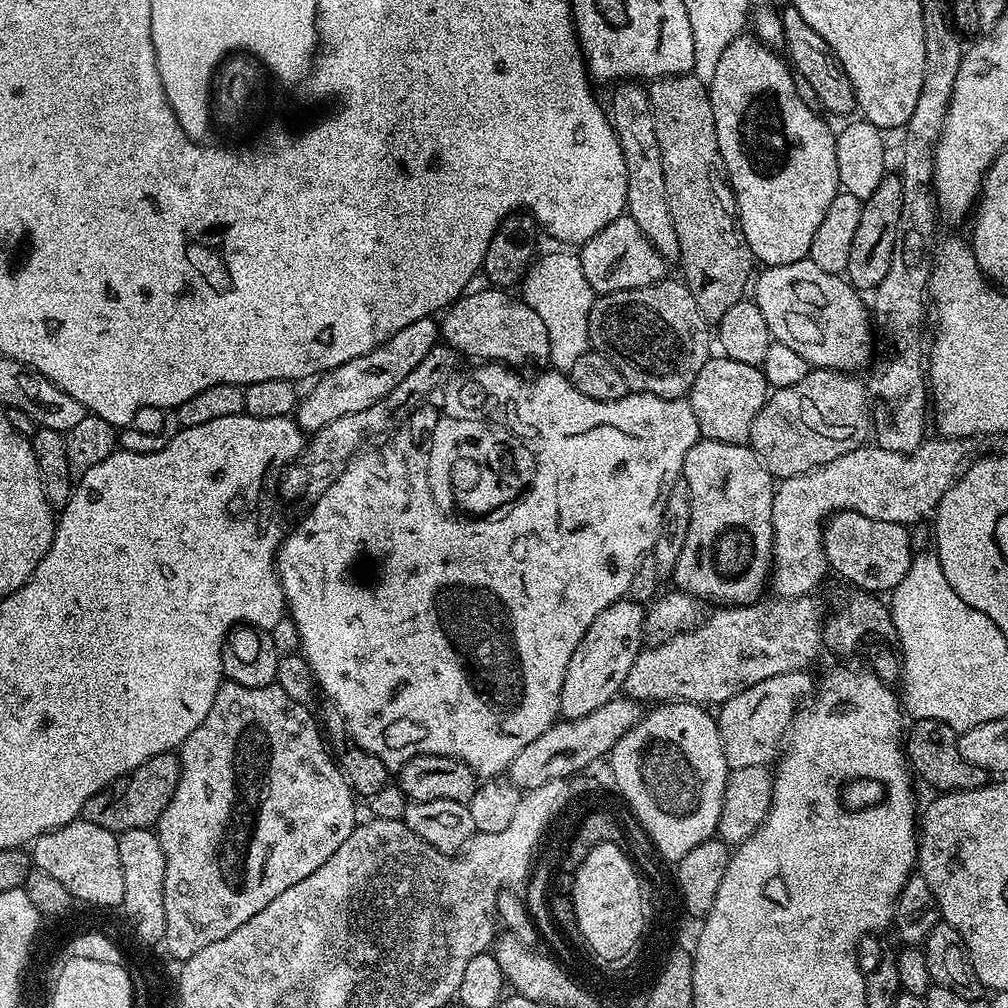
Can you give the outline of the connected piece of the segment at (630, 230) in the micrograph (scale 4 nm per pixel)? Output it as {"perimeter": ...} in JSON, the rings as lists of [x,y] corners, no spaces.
{"perimeter":[[[626,214],[610,222],[610,226],[598,230],[594,238],[582,245],[578,255],[582,262],[582,274],[586,274],[586,282],[590,282],[593,293],[596,294],[645,288],[666,276],[666,261],[662,254],[658,254],[658,250],[650,246],[646,234],[638,230],[638,222],[634,222],[634,218]]]}

